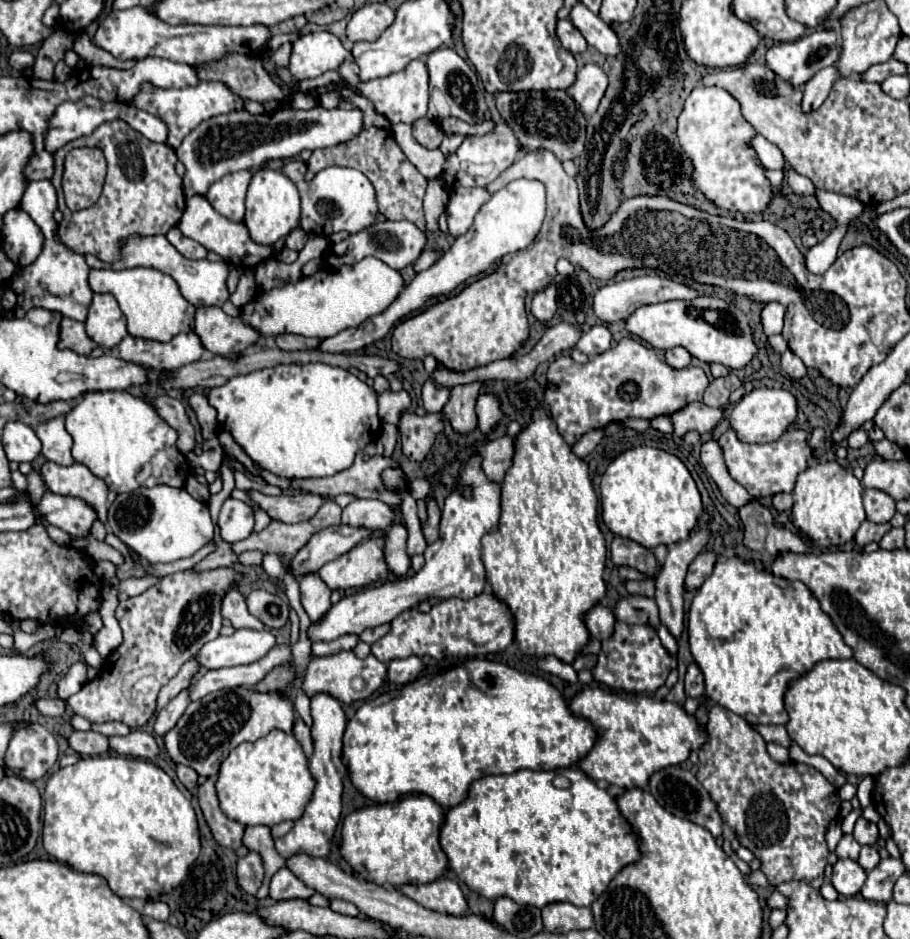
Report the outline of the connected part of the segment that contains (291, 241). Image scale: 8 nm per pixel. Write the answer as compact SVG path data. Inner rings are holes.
M298 227L298 229L294 229L288 237L286 237L286 247L288 249L294 249L294 251L300 251L302 247L304 247L304 243L306 243L306 239L308 239L308 235Z

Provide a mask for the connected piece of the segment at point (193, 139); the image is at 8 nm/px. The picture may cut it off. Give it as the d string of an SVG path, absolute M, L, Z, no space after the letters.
M322 105L310 111L296 109L276 109L262 115L250 115L248 111L232 111L226 115L212 117L200 123L176 149L178 159L186 167L184 193L192 197L196 193L204 195L208 187L226 173L242 169L258 169L272 159L290 159L300 155L304 149L332 147L352 139L362 129L362 111L344 109L324 109Z

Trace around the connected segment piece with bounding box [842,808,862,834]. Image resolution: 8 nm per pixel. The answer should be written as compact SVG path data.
M862 809L852 810L843 820L842 820L842 831L844 834L852 834L854 825L857 819L862 815Z

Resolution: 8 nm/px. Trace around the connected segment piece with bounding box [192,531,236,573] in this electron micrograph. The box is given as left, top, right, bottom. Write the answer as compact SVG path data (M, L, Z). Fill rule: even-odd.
M218 531L214 535L216 543L218 543L218 549L214 553L210 553L206 559L202 559L198 565L192 567L192 571L208 571L208 569L218 569L218 567L232 567L236 563L236 555L230 551L230 545L226 541L220 539Z

